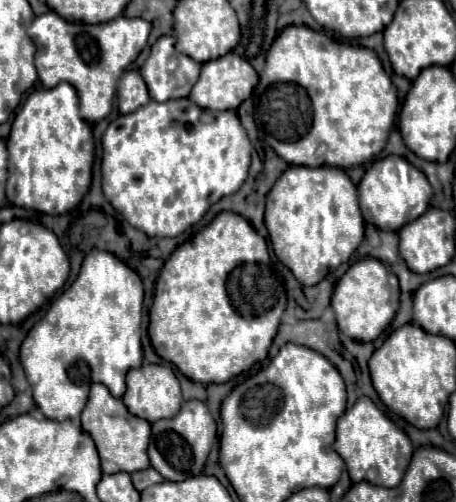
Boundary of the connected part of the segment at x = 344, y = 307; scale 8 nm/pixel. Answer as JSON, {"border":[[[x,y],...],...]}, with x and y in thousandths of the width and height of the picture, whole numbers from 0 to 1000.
{"border":[[[818,512],[787,516],[761,536],[761,544],[735,568],[726,612],[735,620],[748,663],[792,683],[822,679],[853,651],[857,635],[871,624],[875,560],[862,548],[862,540],[831,516],[818,516]]]}

